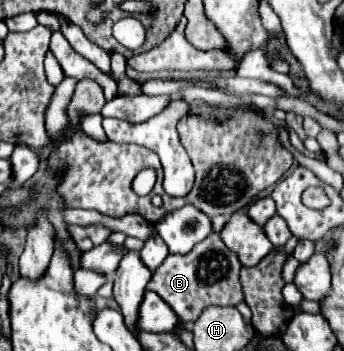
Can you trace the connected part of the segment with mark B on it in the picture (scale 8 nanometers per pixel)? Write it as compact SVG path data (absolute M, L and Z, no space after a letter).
M213 232L205 240L201 240L189 254L169 254L153 272L147 290L157 292L179 316L179 320L195 320L199 318L203 308L211 304L237 306L239 302L243 302L239 270L241 262L237 254L223 244L219 234Z

